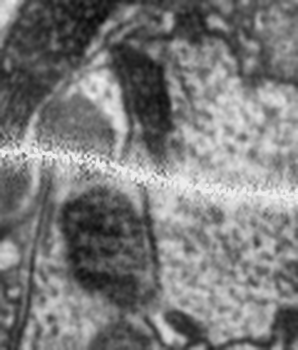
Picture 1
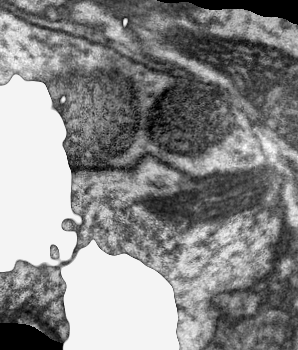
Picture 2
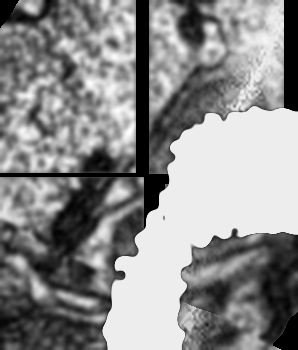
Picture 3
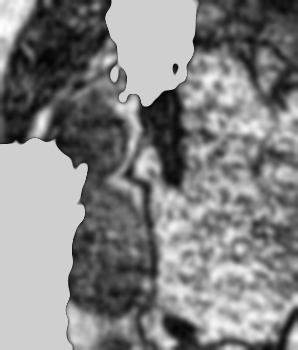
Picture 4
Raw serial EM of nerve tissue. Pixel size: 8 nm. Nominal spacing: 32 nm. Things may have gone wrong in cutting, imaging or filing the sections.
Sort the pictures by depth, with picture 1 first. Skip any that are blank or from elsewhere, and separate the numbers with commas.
1, 2, 4, 3

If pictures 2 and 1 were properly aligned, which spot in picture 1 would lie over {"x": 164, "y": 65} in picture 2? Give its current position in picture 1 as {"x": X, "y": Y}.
{"x": 43, "y": 173}

